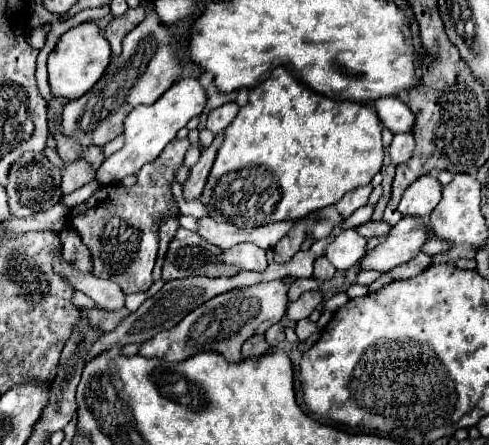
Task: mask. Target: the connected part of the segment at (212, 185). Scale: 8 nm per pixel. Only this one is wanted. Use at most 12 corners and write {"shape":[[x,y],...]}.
{"shape":[[276,67],[224,131],[200,201],[296,221],[380,171],[370,103]]}

